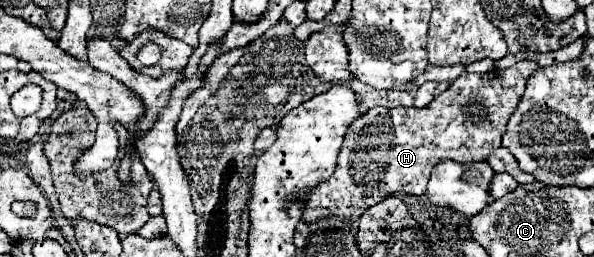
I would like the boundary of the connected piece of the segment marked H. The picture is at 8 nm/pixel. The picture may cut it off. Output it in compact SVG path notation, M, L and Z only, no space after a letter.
M519 61L509 69L493 69L483 75L463 71L447 91L423 109L369 109L351 123L337 157L335 173L301 199L305 203L301 219L305 223L317 223L333 215L355 223L361 219L365 209L395 193L425 195L431 169L441 159L453 159L459 163L487 161L491 151L501 145L505 125L533 71L533 61Z

